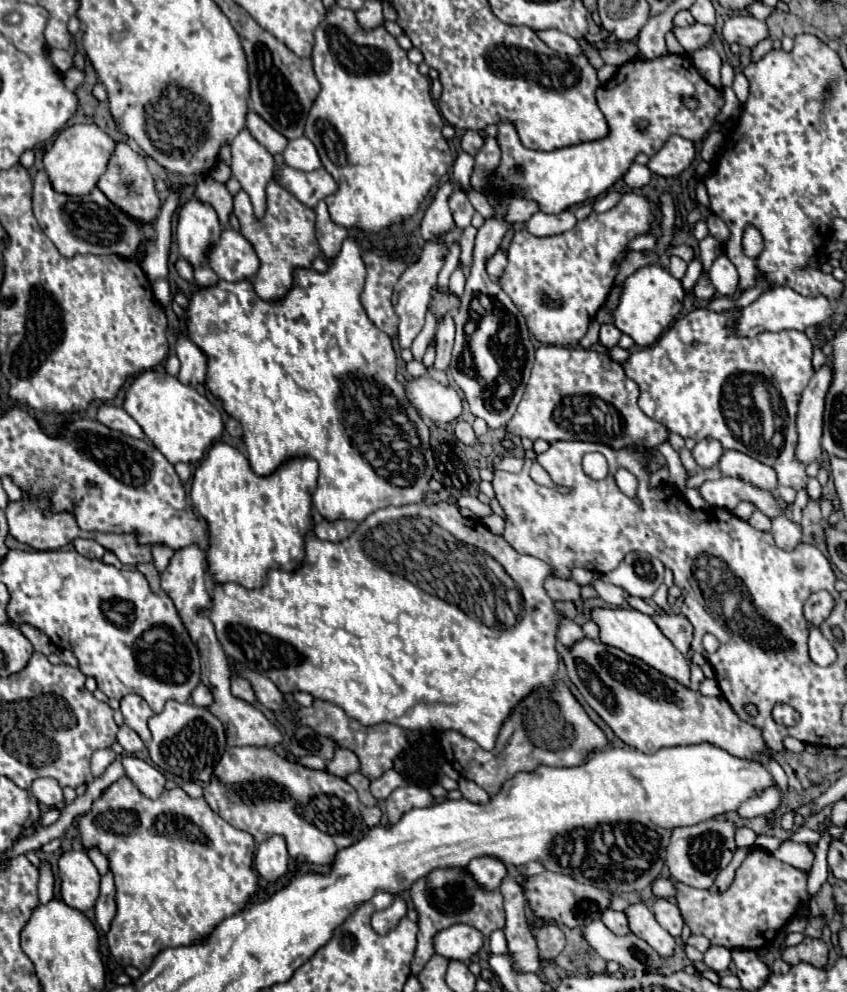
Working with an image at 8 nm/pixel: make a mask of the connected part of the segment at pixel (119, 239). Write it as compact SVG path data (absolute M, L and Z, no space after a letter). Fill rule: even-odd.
M39 170L33 178L33 212L41 230L65 258L73 258L75 254L117 254L131 260L133 252L137 252L137 244L141 244L145 236L155 240L155 226L137 228L125 212L121 212L115 204L109 204L107 196L99 188L93 188L87 196L59 194L51 188L51 182L43 170Z

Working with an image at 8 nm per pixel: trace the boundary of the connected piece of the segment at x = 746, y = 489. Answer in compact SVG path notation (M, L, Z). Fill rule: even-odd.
M723 476L719 480L707 480L699 486L699 494L711 508L725 508L733 512L733 508L741 500L749 500L769 518L775 518L781 514L781 508L777 506L775 498L767 490L761 490L753 484L745 484L739 478Z

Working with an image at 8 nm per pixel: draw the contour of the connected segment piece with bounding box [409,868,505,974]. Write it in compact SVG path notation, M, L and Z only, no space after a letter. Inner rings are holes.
M437 868L437 872L429 872L429 876L423 876L409 888L411 900L415 904L415 910L419 914L417 924L417 948L411 962L411 972L419 974L421 968L427 964L427 960L435 954L433 952L433 936L449 928L453 924L471 924L481 934L489 936L493 930L505 928L505 910L503 910L503 896L499 890L483 890L473 876L469 876L467 868Z

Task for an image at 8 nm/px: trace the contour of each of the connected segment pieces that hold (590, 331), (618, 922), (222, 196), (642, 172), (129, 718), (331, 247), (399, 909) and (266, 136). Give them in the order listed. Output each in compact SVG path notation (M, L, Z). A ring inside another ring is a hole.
M593 320L593 322L589 324L589 328L587 328L587 334L579 340L579 346L581 346L581 348L591 348L591 346L597 344L597 342L599 342L599 322Z
M609 908L609 910L603 912L601 920L603 920L605 926L607 926L609 930L613 930L615 934L629 934L629 932L631 932L631 930L629 930L629 922L627 922L625 912L615 912L615 910Z
M201 176L197 180L195 198L197 200L205 200L205 204L215 208L223 228L229 226L229 216L233 212L233 198L231 198L231 194L227 192L227 188L223 184L215 182L211 176Z
M633 162L631 168L627 170L627 174L623 176L623 180L625 180L631 188L641 188L641 186L645 186L645 184L649 182L649 178L651 178L649 168L643 166L643 164L637 164L637 162Z
M129 694L121 698L121 712L125 716L125 724L135 730L141 740L147 744L151 740L151 732L147 728L147 720L153 716L151 708L147 706L147 702L143 698L139 698L137 694Z
M325 202L317 204L315 214L317 214L317 220L315 220L317 232L315 232L315 236L317 236L319 248L321 248L323 256L325 256L327 260L331 260L331 258L335 258L337 252L341 250L341 244L343 244L343 240L347 238L347 230L345 230L343 226L337 226L337 224L331 222Z
M395 898L395 902L393 902L389 908L379 910L379 912L375 912L375 914L371 916L371 926L373 926L373 930L375 930L377 934L387 934L389 930L393 930L393 928L399 924L399 920L401 920L405 914L407 914L405 902L403 902L401 898Z
M249 112L249 114L247 114L247 128L249 128L251 136L253 136L261 146L265 146L273 156L285 150L287 138L281 136L277 130L273 130L273 128L271 128L261 116L257 116L255 112Z

